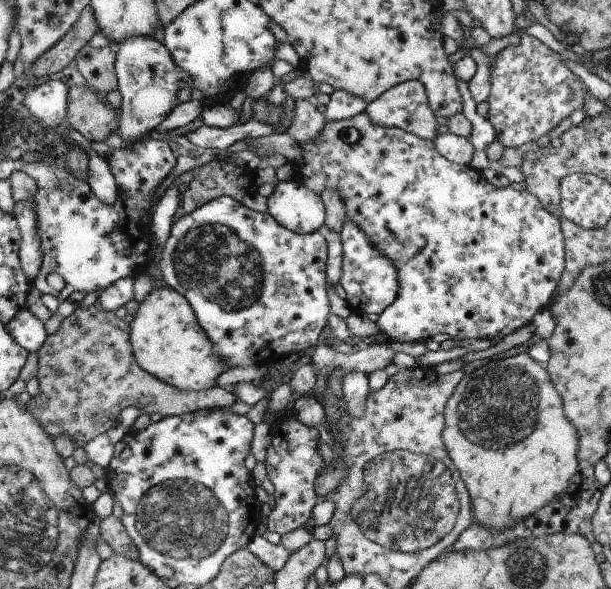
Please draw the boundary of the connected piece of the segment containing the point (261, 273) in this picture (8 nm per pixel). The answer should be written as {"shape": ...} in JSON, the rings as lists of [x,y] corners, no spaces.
{"shape":[[[222,196],[209,201],[206,205],[194,210],[193,213],[185,213],[177,222],[173,223],[158,267],[162,274],[162,280],[190,302],[199,326],[206,331],[207,338],[214,343],[215,354],[226,363],[227,370],[235,367],[245,368],[249,367],[249,364],[253,364],[257,354],[263,350],[279,354],[279,356],[285,356],[285,354],[299,354],[301,356],[303,352],[314,347],[311,344],[317,344],[317,338],[319,338],[321,330],[327,326],[327,318],[329,318],[327,245],[329,245],[327,238],[319,231],[306,235],[291,232],[287,230],[287,227],[281,226],[269,213],[251,210],[240,203],[238,199]]]}

